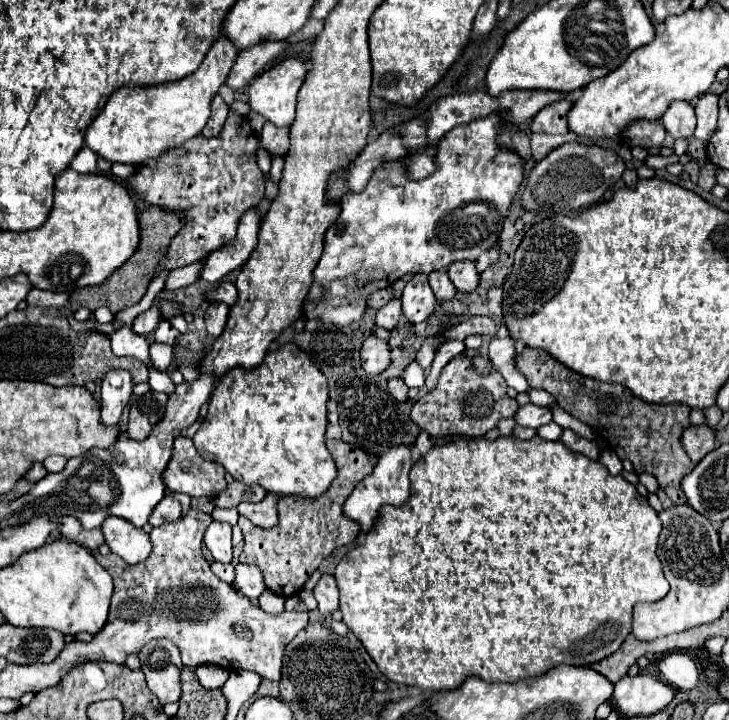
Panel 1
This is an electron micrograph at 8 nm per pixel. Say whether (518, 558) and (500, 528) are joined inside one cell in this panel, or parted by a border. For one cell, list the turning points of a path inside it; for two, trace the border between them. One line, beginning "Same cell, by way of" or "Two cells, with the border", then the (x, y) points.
Same cell, by way of (520, 528)

